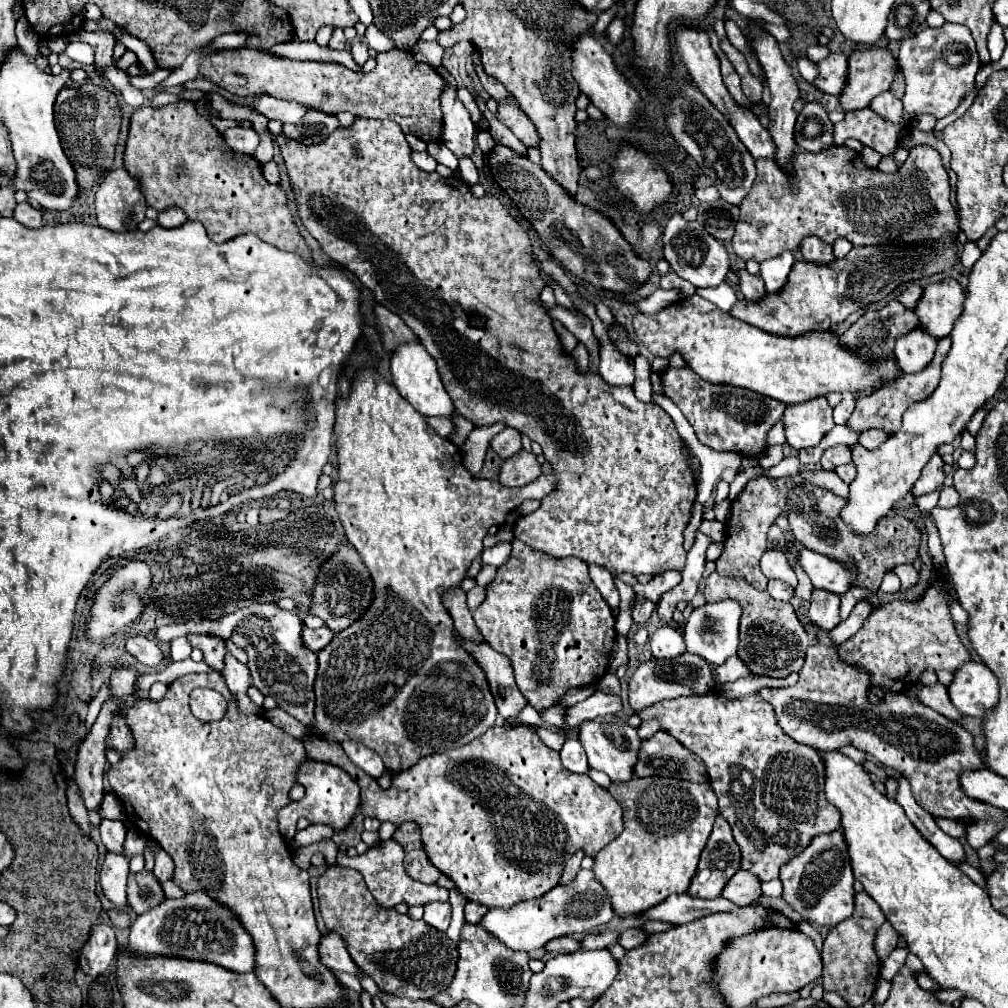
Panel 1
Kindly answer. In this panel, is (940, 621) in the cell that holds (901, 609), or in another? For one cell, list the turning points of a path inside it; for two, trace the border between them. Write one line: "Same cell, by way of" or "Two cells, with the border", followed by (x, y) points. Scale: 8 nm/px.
Same cell, by way of (921, 617)

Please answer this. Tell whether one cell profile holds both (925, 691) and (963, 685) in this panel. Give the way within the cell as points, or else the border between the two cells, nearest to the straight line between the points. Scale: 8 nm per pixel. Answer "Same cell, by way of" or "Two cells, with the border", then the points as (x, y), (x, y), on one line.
Two cells, with the border (947, 687), (950, 700), (952, 700), (952, 704), (956, 706), (956, 708), (960, 710), (962, 714), (965, 715)

